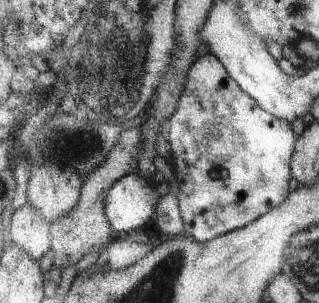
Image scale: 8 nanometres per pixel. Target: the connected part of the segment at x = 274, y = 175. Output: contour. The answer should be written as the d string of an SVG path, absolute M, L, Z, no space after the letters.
M202 53L198 58L198 62L191 68L189 73L189 79L187 80L186 89L183 91L183 96L177 107L176 114L171 118L171 131L169 132L169 142L173 149L172 163L174 167L174 173L180 179L180 193L177 196L180 200L181 209L185 220L185 232L184 234L194 237L200 242L210 242L216 240L220 236L227 235L229 232L250 226L254 224L256 220L267 215L272 209L275 209L283 202L286 202L290 195L293 193L290 191L290 182L292 182L293 168L292 161L296 154L296 147L299 143L299 138L296 138L296 132L292 128L292 122L288 120L282 120L278 116L274 116L271 112L268 112L250 96L228 72L226 66L219 57L214 54Z

